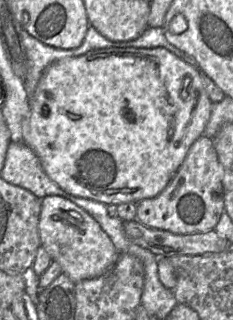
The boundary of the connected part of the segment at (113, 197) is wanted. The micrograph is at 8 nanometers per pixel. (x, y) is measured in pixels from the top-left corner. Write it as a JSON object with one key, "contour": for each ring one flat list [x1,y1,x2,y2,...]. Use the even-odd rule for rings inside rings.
{"contour":[[163,47,96,49,96,50,88,51,87,53,77,57,65,58,57,62,54,62,50,66,48,66,48,68,44,71,32,97,29,100,28,114,23,120,23,125,22,125,22,137,23,137,22,142,24,142,27,146,29,146,33,150,33,152,37,155,47,176,64,191,74,196,88,198,101,202,107,205,108,207,112,207,112,209,115,209,117,205,122,203,133,202,137,204,141,200,156,197,159,193,161,193,165,189,165,187,168,185,168,183,173,178,178,168,184,161,186,154,189,148,191,147,191,145,196,141,196,139,198,139,201,135,203,135,204,129,210,117,211,107,212,107,212,102,209,99,209,96,204,87,199,69,197,67,189,65,181,58,171,53,169,50]]}

